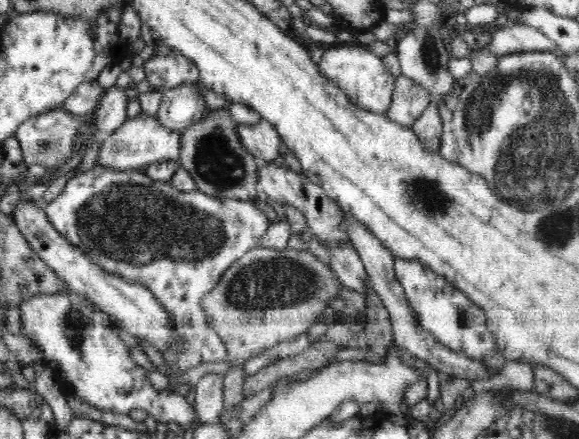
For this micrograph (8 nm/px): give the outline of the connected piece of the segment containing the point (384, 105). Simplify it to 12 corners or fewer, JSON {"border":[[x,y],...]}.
{"border":[[336,44],[317,66],[358,107],[387,113],[395,77],[368,47]]}

